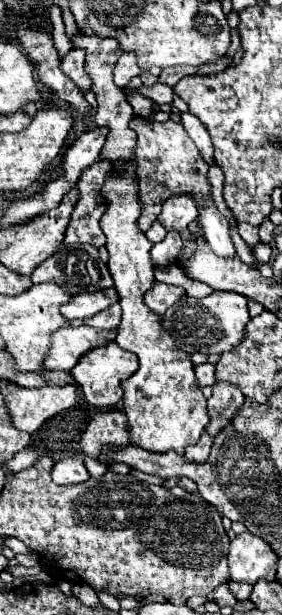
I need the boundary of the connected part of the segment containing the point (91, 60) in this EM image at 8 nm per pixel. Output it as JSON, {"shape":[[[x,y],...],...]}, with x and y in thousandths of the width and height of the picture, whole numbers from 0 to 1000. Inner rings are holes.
{"shape":[[[273,54],[252,60],[252,70],[266,80],[294,80],[309,86],[301,93],[301,115],[309,122],[323,125],[323,148],[337,151],[344,158],[344,184],[337,184],[337,203],[344,207],[379,207],[387,216],[379,216],[379,226],[372,226],[372,236],[358,242],[358,252],[351,259],[358,262],[387,262],[401,265],[401,281],[372,291],[365,298],[365,324],[379,330],[379,340],[358,353],[358,372],[379,385],[379,408],[387,408],[387,441],[394,441],[394,450],[408,457],[408,470],[422,473],[422,483],[429,483],[429,499],[436,499],[436,519],[429,519],[429,528],[415,535],[415,561],[429,567],[450,567],[450,571],[472,571],[493,584],[493,600],[486,607],[472,607],[472,613],[443,616],[436,620],[436,665],[443,665],[443,675],[457,681],[457,694],[465,694],[465,711],[472,711],[472,720],[500,730],[528,730],[543,737],[592,737],[592,733],[621,733],[621,737],[656,737],[656,727],[663,724],[684,724],[684,717],[699,717],[699,711],[713,711],[713,704],[727,701],[734,688],[741,688],[741,675],[734,675],[734,649],[720,646],[713,639],[713,629],[699,623],[699,613],[691,613],[691,600],[684,600],[684,590],[677,590],[677,580],[670,574],[642,571],[613,548],[599,548],[599,541],[585,538],[578,532],[578,515],[543,509],[528,499],[514,499],[507,493],[507,480],[543,467],[550,460],[550,428],[528,415],[543,395],[514,385],[514,379],[486,369],[486,356],[500,350],[500,333],[493,333],[493,307],[486,307],[486,288],[479,288],[479,213],[457,207],[457,197],[472,193],[472,174],[465,167],[450,164],[450,154],[436,151],[429,141],[415,141],[401,135],[401,109],[415,102],[415,96],[429,93],[436,80],[422,76],[422,67],[415,63],[372,63],[372,60],[344,60],[344,57],[301,57],[301,54]]]}

